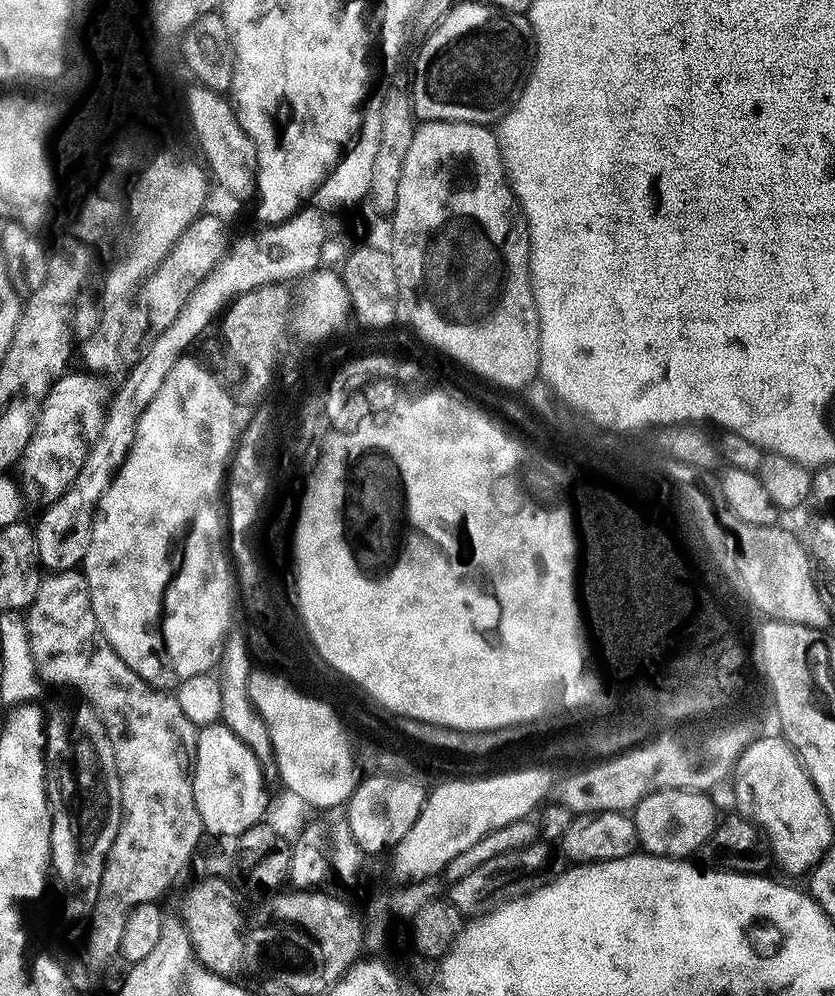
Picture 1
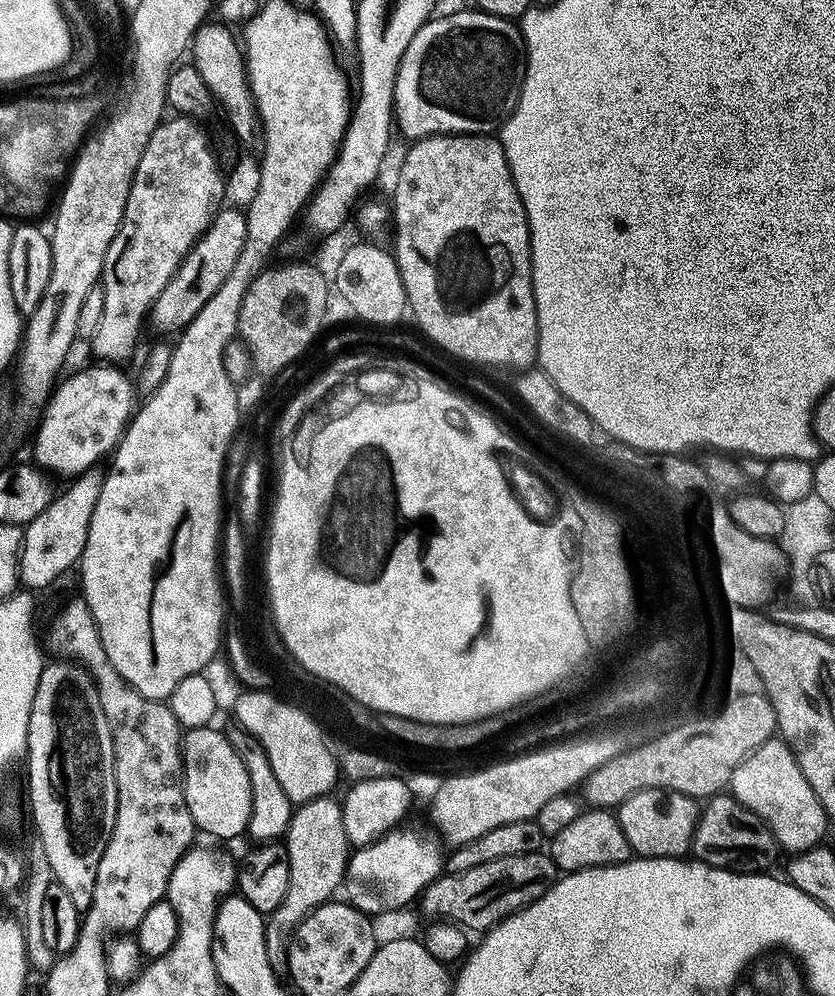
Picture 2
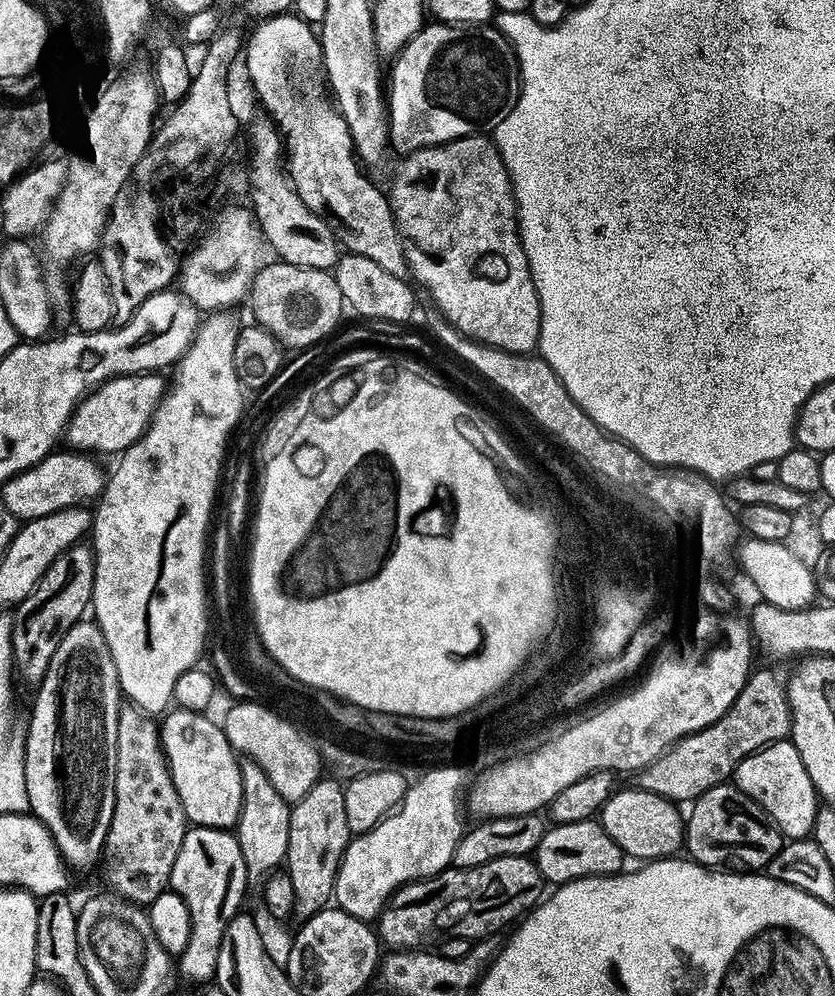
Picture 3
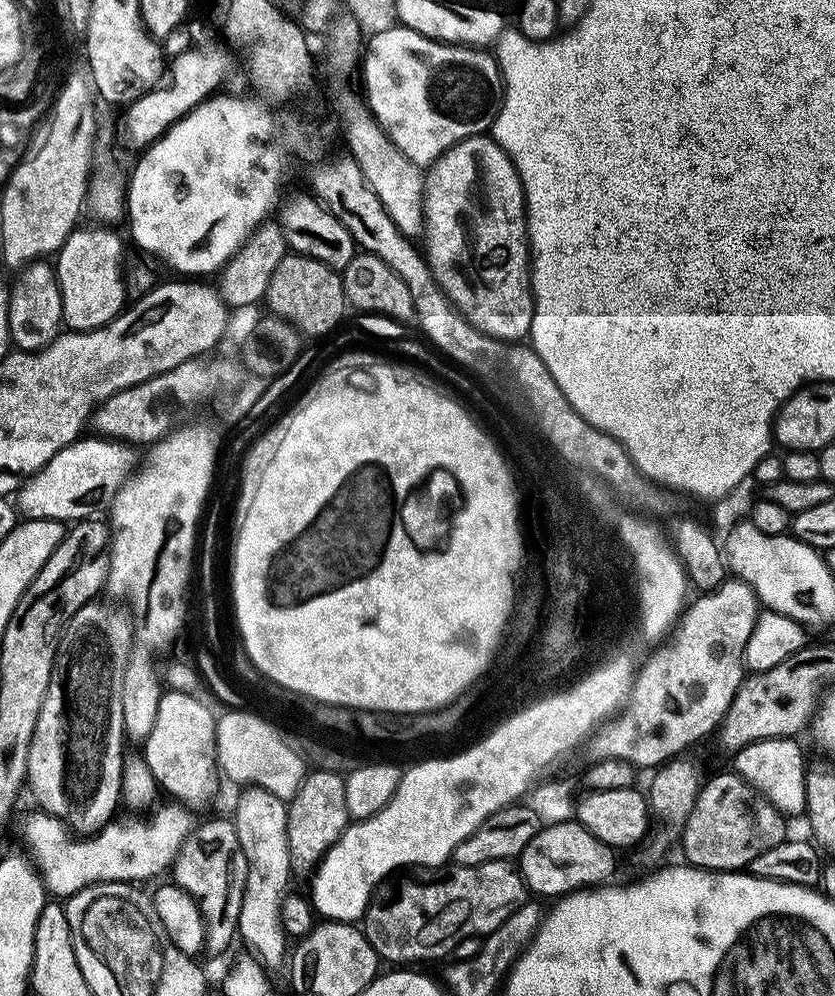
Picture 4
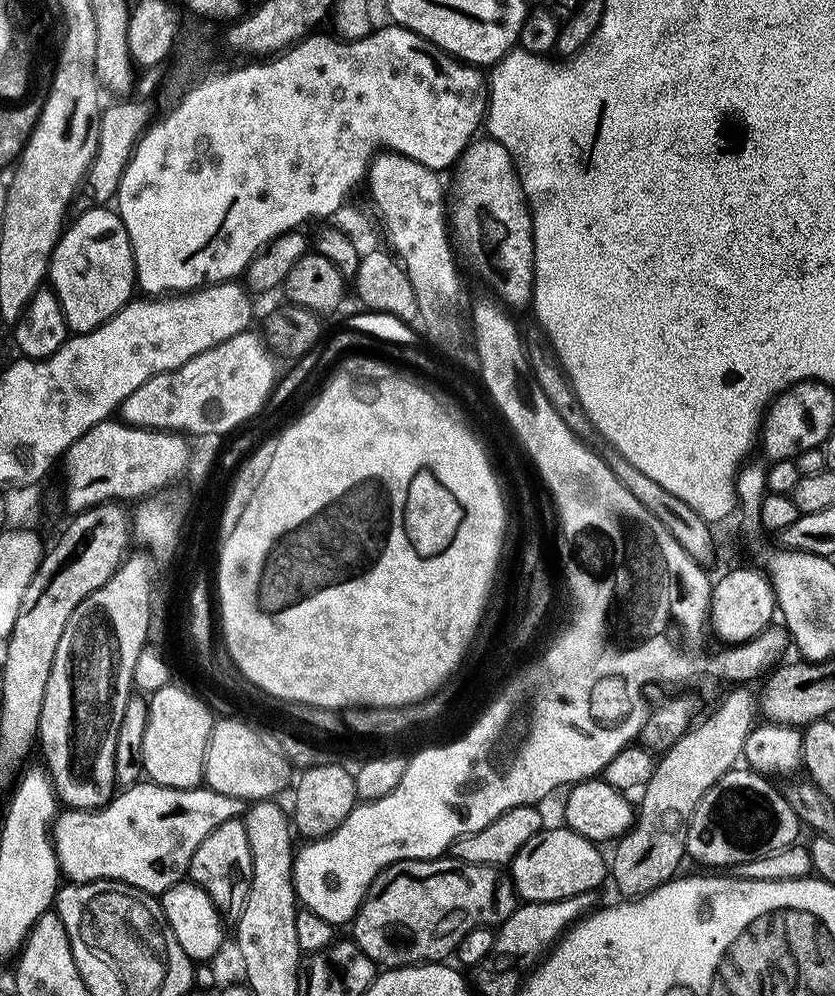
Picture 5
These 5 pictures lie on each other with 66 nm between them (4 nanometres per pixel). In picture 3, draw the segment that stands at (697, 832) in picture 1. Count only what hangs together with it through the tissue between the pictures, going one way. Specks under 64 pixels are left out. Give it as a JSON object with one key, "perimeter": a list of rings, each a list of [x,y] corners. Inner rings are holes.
{"perimeter":[[[633,786],[629,792],[620,790],[612,795],[598,819],[625,857],[640,860],[636,862],[667,860],[679,857],[686,844],[686,816],[676,808],[679,807],[673,801]]]}

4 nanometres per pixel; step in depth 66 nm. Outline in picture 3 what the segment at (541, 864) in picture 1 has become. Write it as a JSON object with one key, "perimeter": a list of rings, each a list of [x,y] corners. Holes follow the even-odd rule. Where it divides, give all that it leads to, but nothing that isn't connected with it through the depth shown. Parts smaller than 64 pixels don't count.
{"perimeter":[[[527,856],[498,858],[494,862],[486,862],[486,866],[473,868],[451,867],[428,880],[417,880],[415,884],[401,888],[378,917],[378,935],[392,950],[428,950],[446,940],[487,940],[495,937],[495,932],[508,927],[511,929],[517,921],[527,917],[545,899],[544,888],[546,881],[540,868],[535,859]]]}

